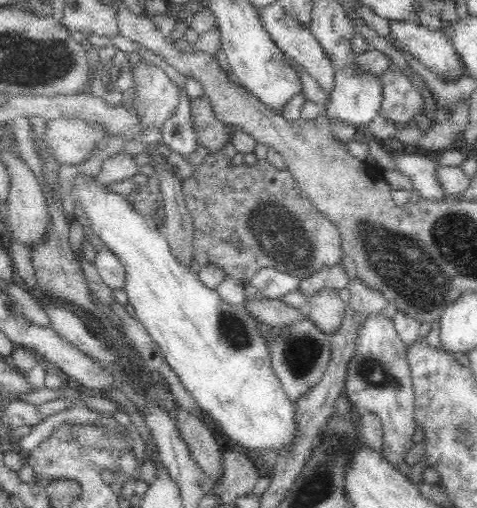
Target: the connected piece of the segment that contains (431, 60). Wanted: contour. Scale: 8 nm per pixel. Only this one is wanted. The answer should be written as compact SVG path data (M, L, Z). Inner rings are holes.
M415 20L389 21L389 30L389 34L421 67L428 66L437 75L458 68L455 48L445 34L427 30Z

